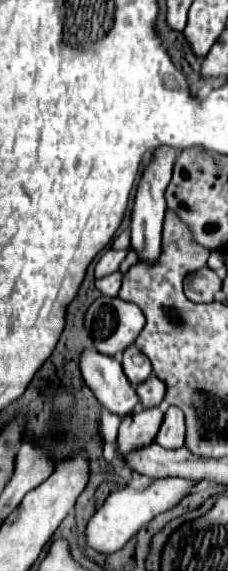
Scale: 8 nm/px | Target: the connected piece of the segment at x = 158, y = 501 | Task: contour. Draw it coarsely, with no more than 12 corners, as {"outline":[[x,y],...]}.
{"outline":[[139,480],[109,494],[87,544],[117,552],[195,482]]}

